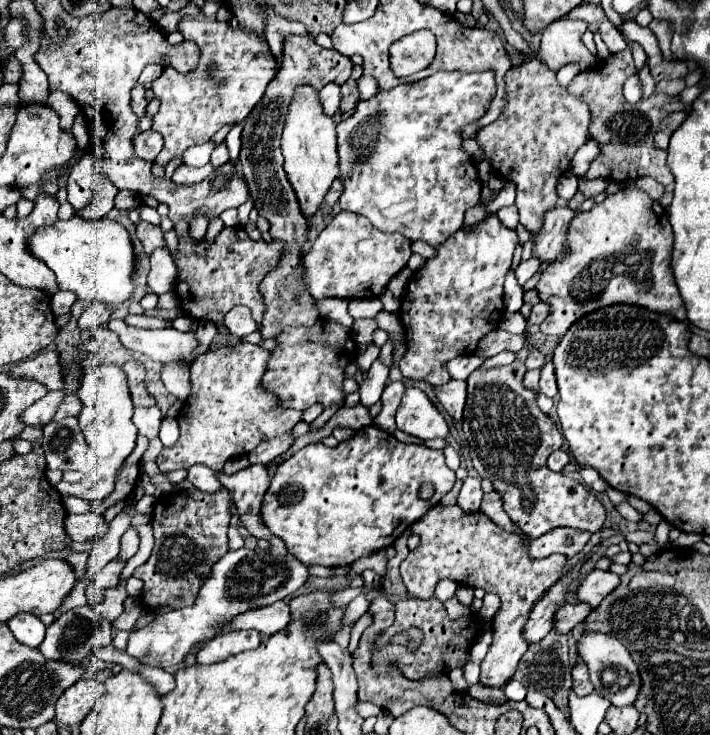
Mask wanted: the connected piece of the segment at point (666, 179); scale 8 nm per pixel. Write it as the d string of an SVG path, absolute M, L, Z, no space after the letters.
M626 48L618 54L612 54L608 60L600 62L596 68L588 72L580 72L570 82L570 94L584 100L592 112L592 126L590 136L600 142L600 156L590 164L586 178L610 178L614 182L630 182L640 176L652 176L660 184L668 186L674 176L666 166L666 150L654 146L656 128L668 114L676 110L688 110L678 98L670 98L666 94L652 94L650 100L628 104L622 96L624 76L608 72L624 72L624 64L634 62L632 50Z

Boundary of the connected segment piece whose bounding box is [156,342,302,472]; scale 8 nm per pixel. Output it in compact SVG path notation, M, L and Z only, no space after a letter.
M242 342L238 348L232 350L218 350L218 352L206 352L204 356L198 356L190 366L190 382L192 382L192 394L186 400L184 408L178 414L180 422L180 440L164 448L160 456L156 458L158 468L162 472L178 470L178 468L190 468L194 464L204 464L212 470L220 470L228 458L234 456L246 456L250 454L260 442L282 436L294 428L294 424L302 418L300 410L284 408L278 404L278 396L262 386L262 376L266 374L270 352L262 346Z

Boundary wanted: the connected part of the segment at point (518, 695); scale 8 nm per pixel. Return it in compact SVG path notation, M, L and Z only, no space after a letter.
M508 680L504 686L502 686L502 692L508 696L508 700L524 700L526 698L526 686L518 680Z

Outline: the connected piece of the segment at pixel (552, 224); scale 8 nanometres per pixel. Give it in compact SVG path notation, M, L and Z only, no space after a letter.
M554 208L546 212L544 226L534 238L532 256L540 258L542 262L554 262L564 252L566 230L568 230L572 216L574 212L570 208Z

